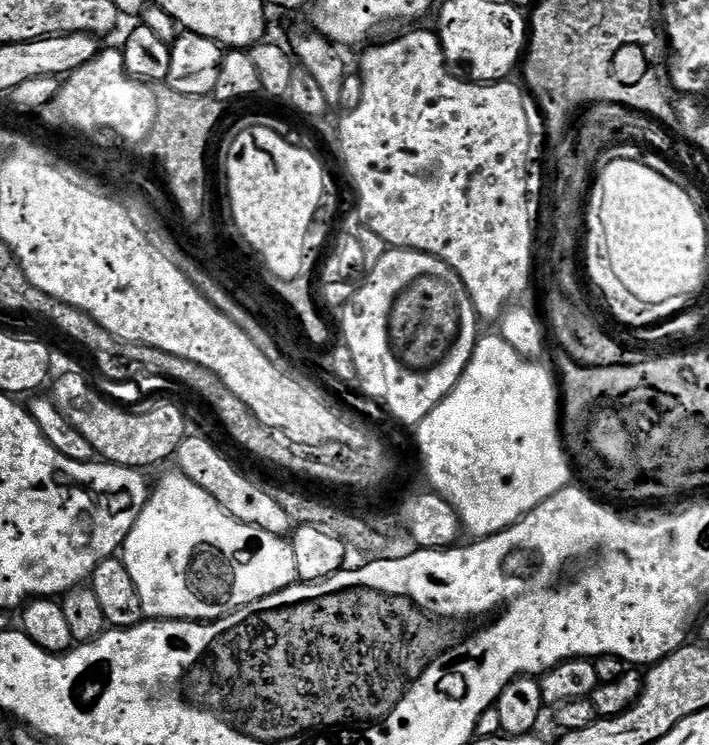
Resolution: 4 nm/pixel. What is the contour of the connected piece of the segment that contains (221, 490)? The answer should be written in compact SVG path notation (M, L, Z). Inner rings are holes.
M195 434L185 436L176 451L174 464L184 476L190 478L190 482L202 486L206 494L214 497L235 520L277 534L288 534L293 531L294 525L290 514L282 510L282 505L273 498L271 491L267 487L264 489L262 485L255 484L246 473L239 472L206 437Z

